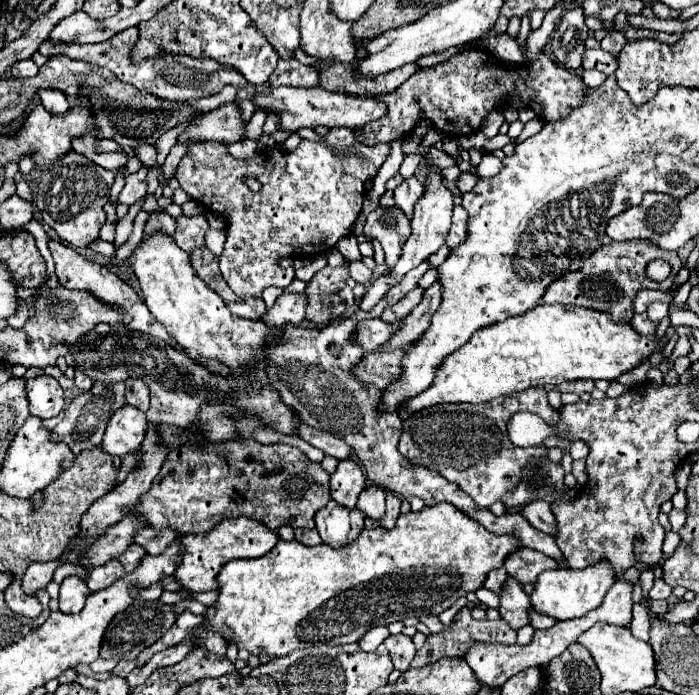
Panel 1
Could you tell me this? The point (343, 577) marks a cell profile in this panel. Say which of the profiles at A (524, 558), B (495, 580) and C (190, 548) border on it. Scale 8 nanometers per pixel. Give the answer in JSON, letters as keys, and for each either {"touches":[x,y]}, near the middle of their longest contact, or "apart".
{"A":{"touches":[510,553]},"B":{"touches":[489,571]},"C":{"touches":[242,558]}}

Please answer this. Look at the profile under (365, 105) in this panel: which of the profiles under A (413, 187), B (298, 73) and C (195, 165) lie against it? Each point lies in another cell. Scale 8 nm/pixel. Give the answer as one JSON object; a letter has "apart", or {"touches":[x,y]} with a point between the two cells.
{"A":"apart","B":{"touches":[295,86]},"C":{"touches":[344,127]}}

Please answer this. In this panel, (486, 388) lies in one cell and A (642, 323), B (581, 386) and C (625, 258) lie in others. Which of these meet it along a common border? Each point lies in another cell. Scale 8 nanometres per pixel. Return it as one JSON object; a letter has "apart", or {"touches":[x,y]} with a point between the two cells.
{"A":{"touches":[639,333]},"B":{"touches":[576,379]},"C":{"touches":[586,307]}}

